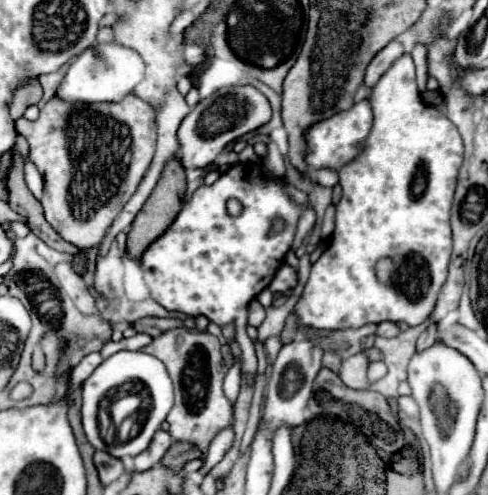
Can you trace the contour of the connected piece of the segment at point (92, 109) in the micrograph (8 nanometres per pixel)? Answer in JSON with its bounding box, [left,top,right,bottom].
[16,94,156,250]

